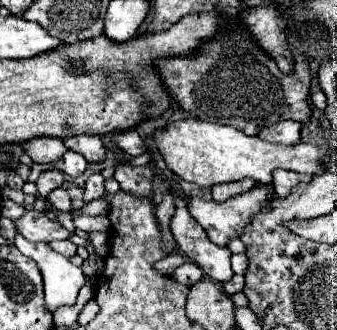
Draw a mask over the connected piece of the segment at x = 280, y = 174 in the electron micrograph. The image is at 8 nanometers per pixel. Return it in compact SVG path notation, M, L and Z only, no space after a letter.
M274 170L272 176L274 176L272 186L274 186L274 190L276 190L276 196L280 196L280 198L286 198L286 196L292 192L292 188L296 188L298 184L312 180L310 174L302 176L302 174L298 174L298 172L290 172L290 170Z

